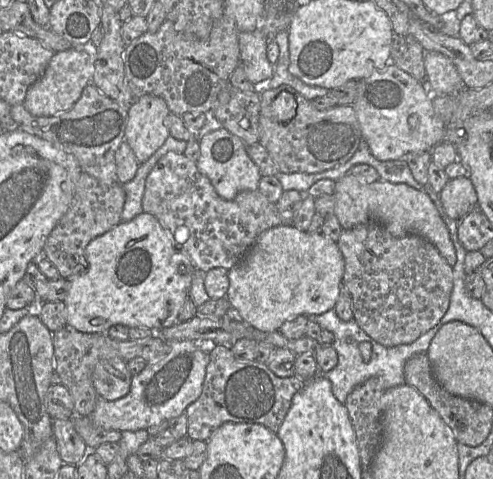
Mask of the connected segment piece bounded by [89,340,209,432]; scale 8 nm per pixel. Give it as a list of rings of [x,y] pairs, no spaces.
[[[192,340],[167,342],[170,344],[168,354],[158,361],[147,363],[139,374],[133,376],[126,396],[107,401],[98,395],[95,409],[89,415],[95,425],[121,432],[147,429],[180,416],[199,398],[209,363],[209,352],[200,342]]]

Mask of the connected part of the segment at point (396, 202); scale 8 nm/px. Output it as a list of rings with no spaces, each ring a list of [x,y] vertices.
[[[348,173],[335,181],[333,195],[336,200],[334,215],[343,229],[376,222],[397,238],[418,235],[430,241],[451,267],[455,265],[456,250],[448,227],[426,192],[416,190],[404,183],[395,184],[383,180],[365,182]]]

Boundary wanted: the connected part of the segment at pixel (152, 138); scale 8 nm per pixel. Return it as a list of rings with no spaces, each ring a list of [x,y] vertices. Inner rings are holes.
[[[144,95],[140,98],[135,98],[130,105],[124,141],[129,144],[139,163],[146,162],[170,136],[169,129],[165,125],[165,118],[170,113],[165,100],[154,95]]]

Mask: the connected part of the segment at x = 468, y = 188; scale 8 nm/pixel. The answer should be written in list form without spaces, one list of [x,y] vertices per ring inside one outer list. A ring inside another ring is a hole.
[[[469,177],[450,179],[439,193],[446,215],[461,220],[477,207],[477,193]]]

